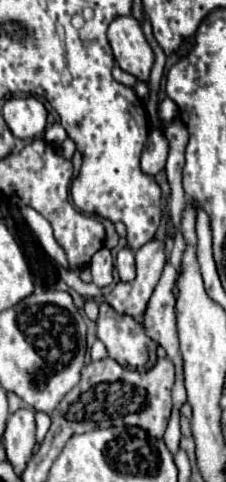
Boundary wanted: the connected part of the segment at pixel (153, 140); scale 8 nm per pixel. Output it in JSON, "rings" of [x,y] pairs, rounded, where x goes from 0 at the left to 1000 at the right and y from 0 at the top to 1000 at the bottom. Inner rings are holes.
{"rings":[[[677,266],[659,274],[659,290],[650,290],[650,303],[642,303],[633,324],[624,324],[624,353],[642,361],[686,365],[704,353],[730,349],[739,315],[748,315],[748,295],[739,295],[730,278],[712,270]]]}

